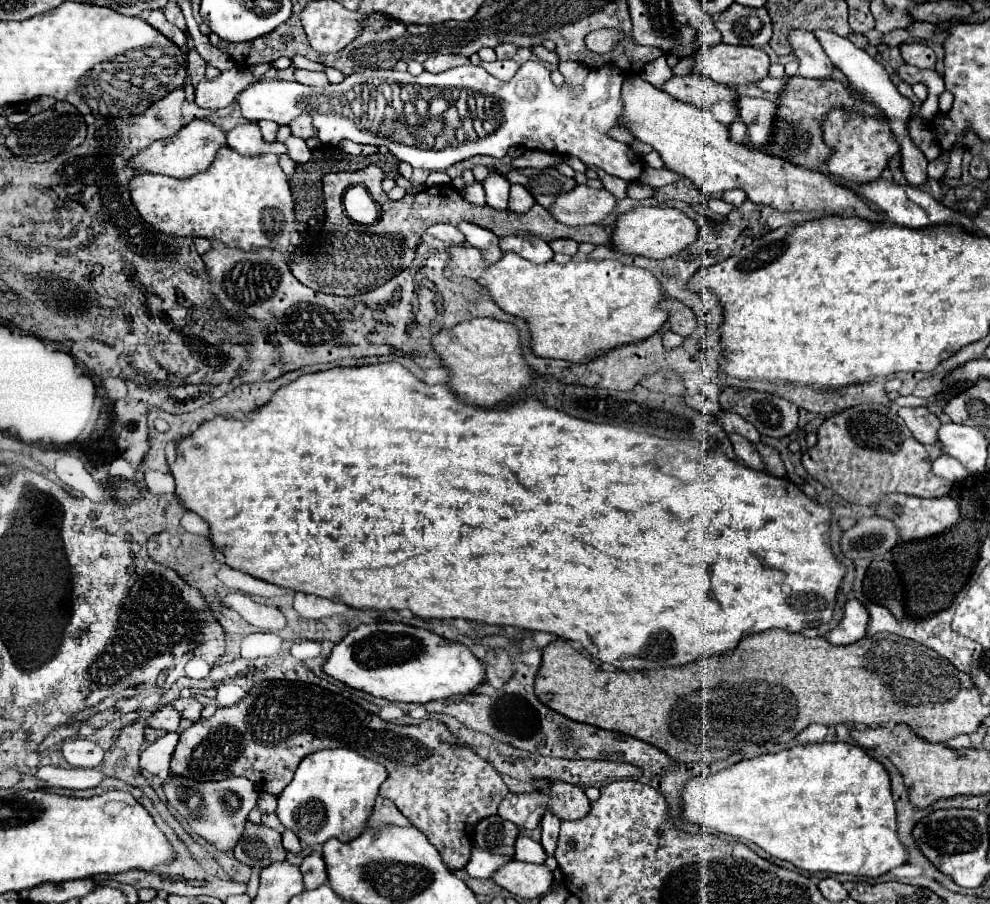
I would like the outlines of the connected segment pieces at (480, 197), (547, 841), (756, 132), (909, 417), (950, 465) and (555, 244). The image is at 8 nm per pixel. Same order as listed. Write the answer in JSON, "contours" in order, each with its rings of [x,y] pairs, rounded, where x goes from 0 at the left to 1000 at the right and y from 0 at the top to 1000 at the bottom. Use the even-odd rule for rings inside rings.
{"contours":[[[[479,202],[479,205],[471,207],[471,209],[467,209],[465,216],[467,216],[473,225],[489,227],[489,209],[487,209],[487,205],[483,205],[483,202]]],[[[556,899],[547,906],[547,937],[552,944],[558,948],[562,941],[562,930],[564,930],[564,917],[566,917],[566,906],[560,906]]],[[[745,107],[745,127],[756,143],[758,156],[772,160],[776,145],[780,145],[780,127],[784,127],[784,114],[772,107]]],[[[909,450],[907,459],[913,463],[915,472],[921,477],[921,481],[929,490],[945,490],[945,477],[949,472],[949,466],[945,459],[941,459],[935,450]]],[[[949,503],[945,510],[941,510],[941,523],[960,532],[972,532],[978,528],[978,521],[974,521],[966,508],[958,508],[958,503]]],[[[560,264],[556,269],[560,280],[572,280],[572,282],[582,282],[584,280],[584,269],[578,264]]]]}

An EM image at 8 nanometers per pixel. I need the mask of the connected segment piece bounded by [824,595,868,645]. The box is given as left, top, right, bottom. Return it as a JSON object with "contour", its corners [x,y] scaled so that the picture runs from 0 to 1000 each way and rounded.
{"contour":[[[857,658],[855,669],[853,669],[853,683],[846,687],[844,694],[840,694],[832,707],[840,713],[857,713],[875,702],[875,691],[877,691],[877,676],[873,669],[869,669],[863,660]]]}

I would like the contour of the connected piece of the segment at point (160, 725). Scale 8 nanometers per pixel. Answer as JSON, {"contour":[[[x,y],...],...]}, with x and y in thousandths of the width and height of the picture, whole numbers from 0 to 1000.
{"contour":[[[166,780],[160,787],[156,787],[149,795],[147,795],[149,804],[156,806],[166,806],[166,809],[178,809],[180,800],[182,800],[182,791],[178,791],[178,784],[174,780]]]}

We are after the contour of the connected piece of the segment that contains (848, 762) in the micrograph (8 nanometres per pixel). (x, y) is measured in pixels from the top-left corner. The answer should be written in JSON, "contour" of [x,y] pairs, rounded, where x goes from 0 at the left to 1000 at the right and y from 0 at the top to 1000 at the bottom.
{"contour":[[[859,822],[804,824],[804,826],[788,831],[788,833],[774,833],[774,835],[766,835],[766,837],[760,837],[760,840],[749,840],[749,842],[741,844],[739,848],[733,848],[733,851],[725,853],[723,857],[699,860],[689,871],[687,882],[689,882],[691,908],[703,910],[703,913],[709,913],[709,915],[715,915],[715,917],[721,917],[725,921],[737,924],[737,926],[747,928],[747,930],[760,930],[762,935],[772,939],[778,948],[796,952],[796,955],[800,955],[802,959],[806,959],[810,963],[818,963],[818,966],[822,966],[822,963],[838,963],[838,966],[855,966],[855,968],[871,968],[871,970],[891,970],[895,963],[915,955],[915,941],[913,941],[911,933],[905,926],[905,895],[903,895],[901,877],[899,877],[897,855],[893,853],[893,848],[885,840],[875,835],[867,824],[859,824]]]}

